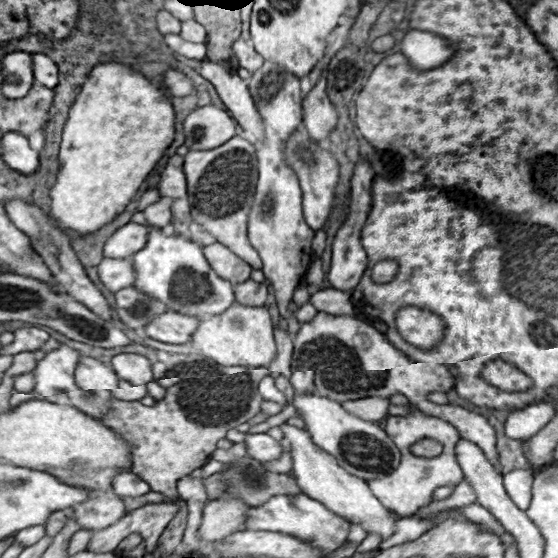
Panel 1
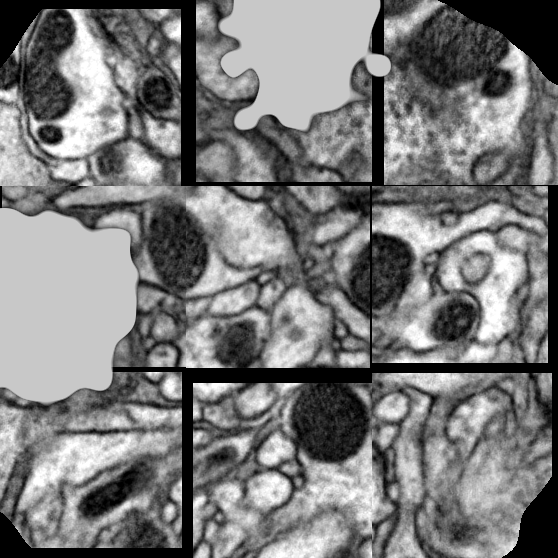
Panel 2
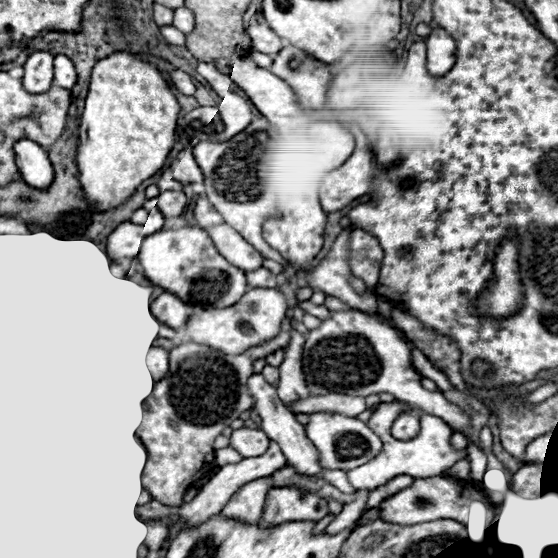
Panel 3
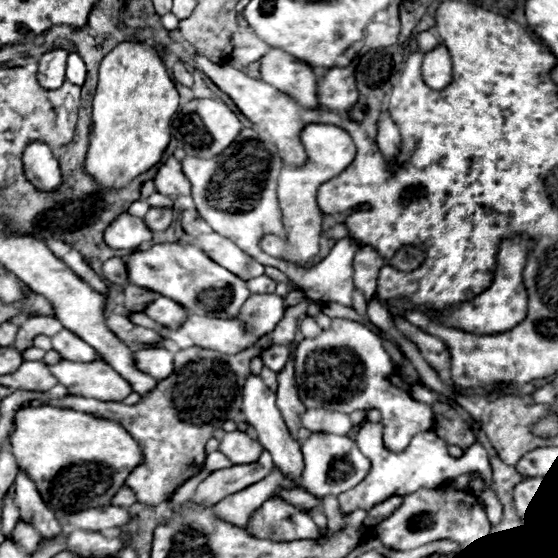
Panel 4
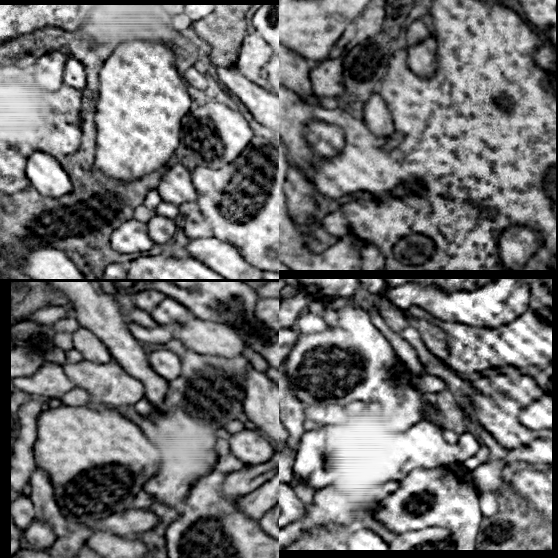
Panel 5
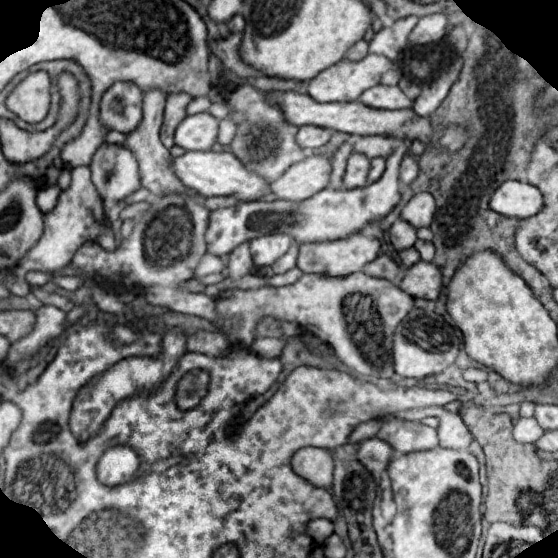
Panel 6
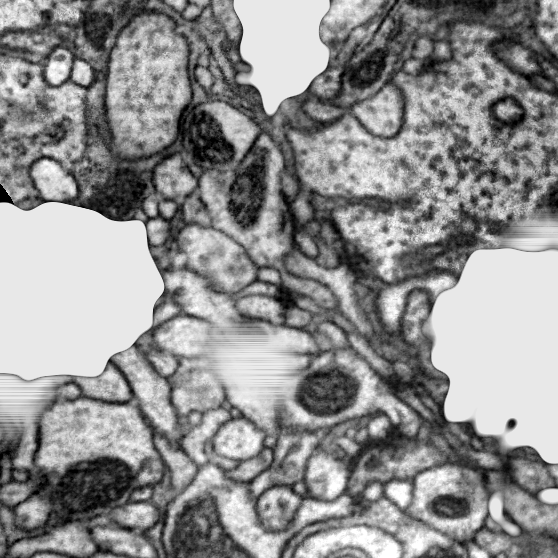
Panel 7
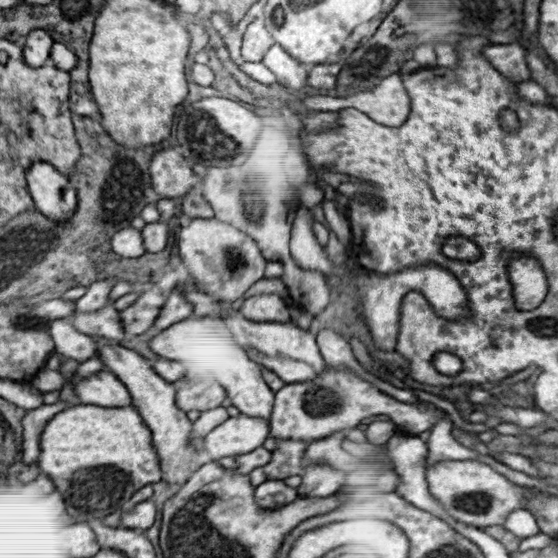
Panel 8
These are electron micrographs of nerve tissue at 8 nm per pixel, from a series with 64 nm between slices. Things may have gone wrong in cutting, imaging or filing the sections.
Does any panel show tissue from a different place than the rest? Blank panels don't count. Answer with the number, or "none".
none

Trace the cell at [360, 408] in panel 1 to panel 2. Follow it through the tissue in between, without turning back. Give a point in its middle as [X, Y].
[419, 290]

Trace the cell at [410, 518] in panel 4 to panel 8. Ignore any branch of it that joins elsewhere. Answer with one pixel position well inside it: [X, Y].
[476, 493]

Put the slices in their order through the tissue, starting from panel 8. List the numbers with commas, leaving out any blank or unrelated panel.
8, 7, 6, 5, 4, 3, 2, 1

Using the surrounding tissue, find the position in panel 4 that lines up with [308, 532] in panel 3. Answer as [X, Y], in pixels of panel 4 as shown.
[297, 554]

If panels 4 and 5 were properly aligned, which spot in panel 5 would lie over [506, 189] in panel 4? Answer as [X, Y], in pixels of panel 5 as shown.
[503, 185]

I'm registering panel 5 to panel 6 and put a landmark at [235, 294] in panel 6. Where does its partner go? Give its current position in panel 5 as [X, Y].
[315, 290]

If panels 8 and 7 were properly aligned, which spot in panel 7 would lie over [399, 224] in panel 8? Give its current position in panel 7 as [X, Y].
[394, 233]

